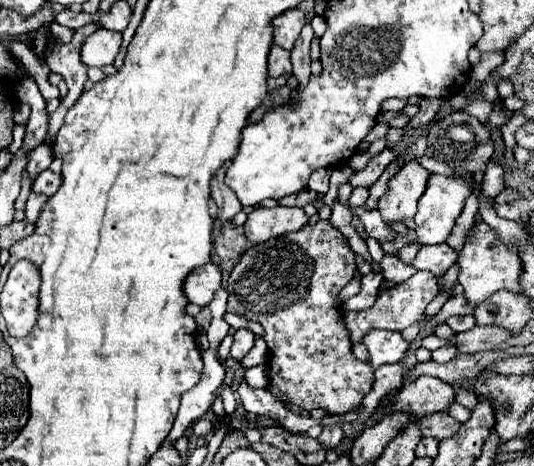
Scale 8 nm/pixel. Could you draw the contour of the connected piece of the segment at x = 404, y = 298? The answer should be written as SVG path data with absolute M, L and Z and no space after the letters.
M416 272L416 274L410 276L406 282L398 284L394 290L390 290L390 292L386 292L386 294L380 294L372 308L362 310L362 312L342 312L342 320L344 320L346 330L350 332L350 340L352 340L352 342L362 342L364 334L366 334L368 330L374 330L374 328L402 332L402 330L408 328L412 322L416 322L418 318L422 318L424 308L436 298L436 294L438 294L436 276L434 276L432 272Z

